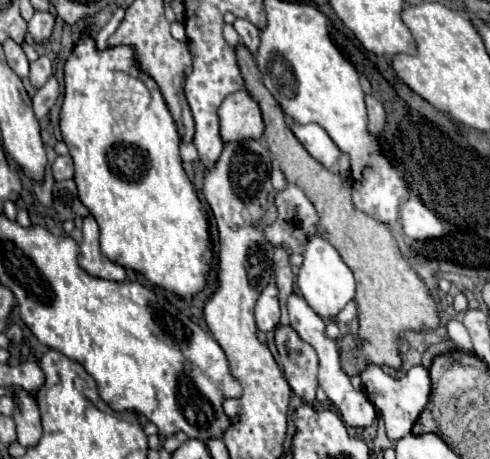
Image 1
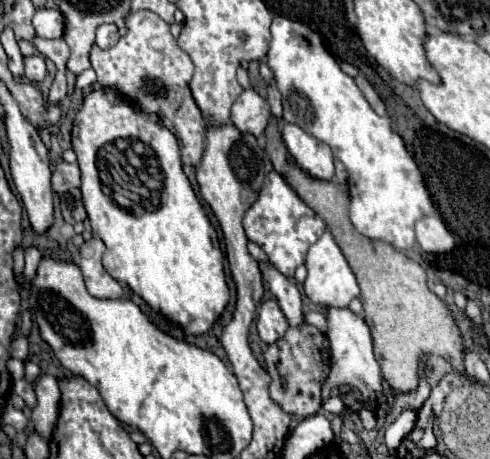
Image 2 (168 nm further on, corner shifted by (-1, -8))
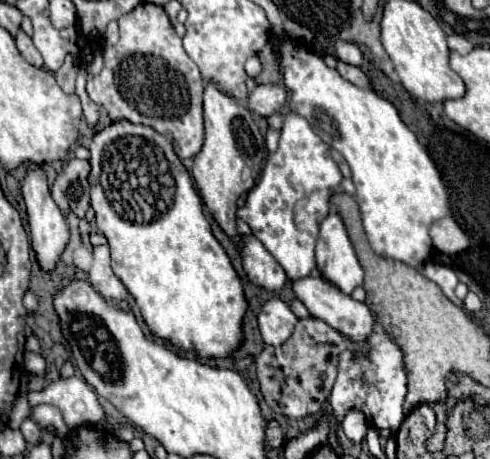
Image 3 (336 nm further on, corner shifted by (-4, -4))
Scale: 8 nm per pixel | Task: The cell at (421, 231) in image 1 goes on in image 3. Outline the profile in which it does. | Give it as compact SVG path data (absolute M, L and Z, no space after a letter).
M442 218L434 222L430 226L430 238L434 248L444 254L458 254L468 248L468 236L452 218Z

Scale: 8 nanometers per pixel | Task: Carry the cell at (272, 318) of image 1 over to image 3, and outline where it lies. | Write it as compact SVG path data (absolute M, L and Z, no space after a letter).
M272 298L262 306L262 312L258 314L258 328L266 344L280 346L288 336L292 334L298 318L290 310L286 302L280 298Z

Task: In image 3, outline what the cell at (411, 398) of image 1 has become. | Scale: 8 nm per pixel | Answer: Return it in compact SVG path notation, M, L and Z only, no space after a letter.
M304 278L304 280L296 280L294 282L294 294L296 298L310 310L310 314L314 318L322 318L328 326L332 326L334 330L338 330L340 334L344 334L348 340L352 342L366 342L374 330L374 318L370 308L364 302L356 302L352 296L342 294L336 286L332 286L328 280L324 278Z

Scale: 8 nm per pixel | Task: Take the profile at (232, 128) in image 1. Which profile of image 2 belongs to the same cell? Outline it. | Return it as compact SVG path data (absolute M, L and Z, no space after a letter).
M245 90L231 108L231 122L241 130L253 136L261 136L269 122L269 104L255 90Z

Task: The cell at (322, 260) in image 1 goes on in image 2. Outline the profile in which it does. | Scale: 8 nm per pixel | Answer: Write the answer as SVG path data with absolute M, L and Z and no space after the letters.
M329 230L323 232L323 236L309 248L307 252L307 260L305 260L305 266L307 266L307 280L305 280L305 294L319 306L323 308L329 308L329 306L337 306L337 308L345 308L349 306L349 302L353 298L359 296L359 286L357 286L357 280L341 252L341 248L337 246L333 234Z

